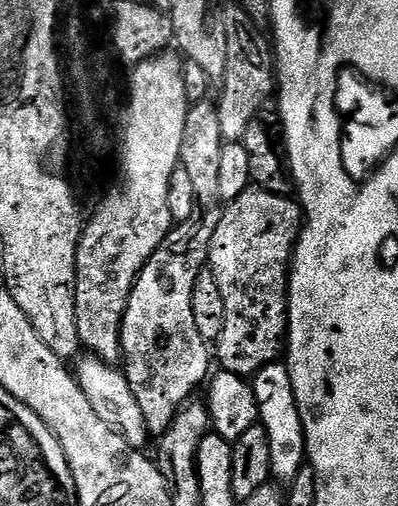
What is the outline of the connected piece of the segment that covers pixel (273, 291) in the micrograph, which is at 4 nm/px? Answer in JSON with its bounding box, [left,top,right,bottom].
[208,188,299,376]

